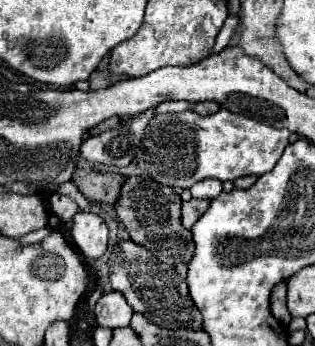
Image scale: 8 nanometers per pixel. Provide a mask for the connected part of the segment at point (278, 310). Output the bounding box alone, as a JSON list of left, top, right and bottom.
[271,282,291,326]

